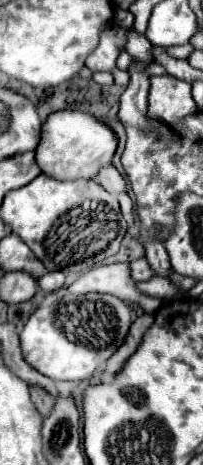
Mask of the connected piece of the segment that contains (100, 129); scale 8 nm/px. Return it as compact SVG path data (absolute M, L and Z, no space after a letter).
M63 109L51 113L43 123L41 143L35 149L35 159L41 171L55 179L81 179L81 177L93 179L99 167L111 163L115 149L117 149L117 137L107 125L103 125L89 113Z

